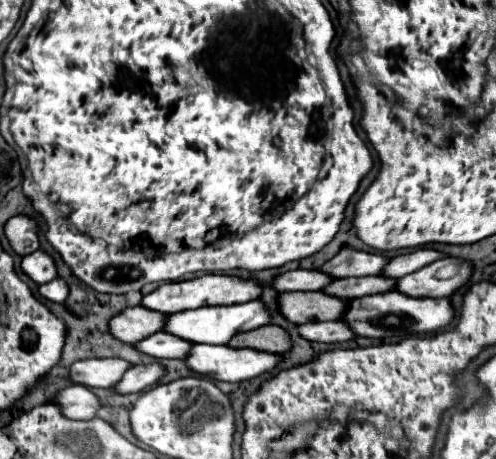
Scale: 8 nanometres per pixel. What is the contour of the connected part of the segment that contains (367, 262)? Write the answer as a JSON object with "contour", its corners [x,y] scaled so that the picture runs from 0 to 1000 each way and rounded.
{"contour":[[[692,540],[679,558],[671,558],[663,571],[647,580],[651,593],[663,593],[675,606],[700,606],[700,601],[752,601],[768,597],[780,580],[784,562],[768,553],[748,549],[724,549],[712,540]]]}

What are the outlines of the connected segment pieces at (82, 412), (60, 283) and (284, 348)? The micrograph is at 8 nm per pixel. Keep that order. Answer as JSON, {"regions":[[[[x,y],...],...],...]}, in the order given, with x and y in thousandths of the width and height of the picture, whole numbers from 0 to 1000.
{"regions":[[[[159,837],[139,841],[127,854],[119,854],[111,876],[127,889],[127,902],[135,911],[151,911],[151,915],[183,915],[196,906],[204,889],[200,863]]],[[[111,606],[111,610],[79,623],[79,641],[95,654],[107,654],[107,658],[131,658],[139,645],[139,623],[127,606]]],[[[542,706],[530,715],[514,715],[506,723],[474,728],[462,741],[462,754],[470,754],[470,758],[522,758],[522,763],[538,763],[538,767],[554,767],[554,771],[563,771],[563,767],[575,771],[587,763],[591,741],[575,715]]]]}

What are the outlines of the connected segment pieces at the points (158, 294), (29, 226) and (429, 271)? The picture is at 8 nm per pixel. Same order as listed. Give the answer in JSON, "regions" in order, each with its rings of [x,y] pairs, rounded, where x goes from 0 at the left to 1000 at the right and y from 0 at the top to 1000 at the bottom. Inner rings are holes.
{"regions":[[[[413,597],[389,610],[369,610],[369,614],[337,614],[313,636],[296,641],[284,658],[284,667],[296,667],[300,675],[317,675],[329,684],[353,684],[385,671],[405,671],[405,667],[425,667],[425,662],[482,662],[498,654],[514,654],[526,645],[526,619],[514,606],[486,606],[486,601],[466,601],[466,597]]],[[[42,466],[14,479],[10,514],[18,519],[22,540],[42,558],[79,545],[79,492],[63,471]]],[[[889,562],[889,566],[841,588],[841,593],[825,597],[825,601],[813,601],[800,614],[800,632],[804,636],[821,636],[825,645],[893,649],[893,645],[909,645],[917,632],[938,623],[950,601],[954,601],[954,575],[946,566],[933,566],[933,562]]]]}

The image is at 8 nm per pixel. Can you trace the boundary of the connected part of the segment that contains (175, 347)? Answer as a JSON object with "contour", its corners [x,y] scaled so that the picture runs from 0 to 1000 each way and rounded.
{"contour":[[[325,719],[272,754],[317,784],[329,784],[329,780],[377,780],[389,749],[381,741],[361,741],[361,732],[345,732],[341,723]]]}

